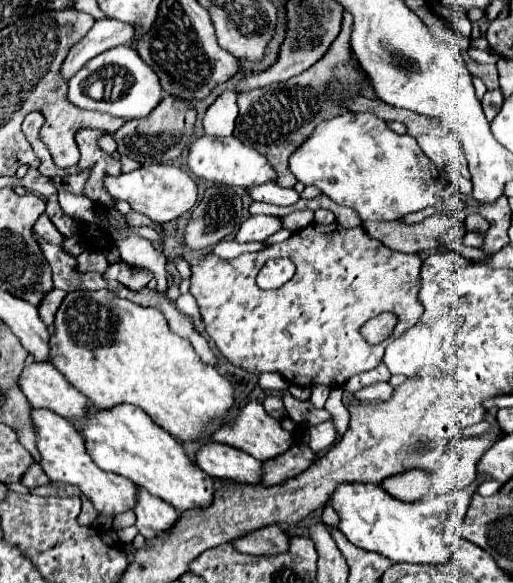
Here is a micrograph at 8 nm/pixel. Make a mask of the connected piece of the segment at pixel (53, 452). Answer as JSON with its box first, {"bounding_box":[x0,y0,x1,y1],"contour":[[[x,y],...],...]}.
{"bounding_box":[30,408,136,516],"contour":[[[32,408],[30,418],[34,424],[36,432],[36,446],[40,452],[40,466],[46,472],[46,476],[52,482],[66,482],[72,486],[78,486],[80,492],[92,502],[92,506],[102,514],[102,516],[116,516],[120,512],[126,512],[134,506],[136,502],[136,486],[124,476],[104,472],[98,468],[86,454],[86,446],[82,442],[82,436],[72,428],[72,424],[58,416],[52,410],[46,408]]]}

